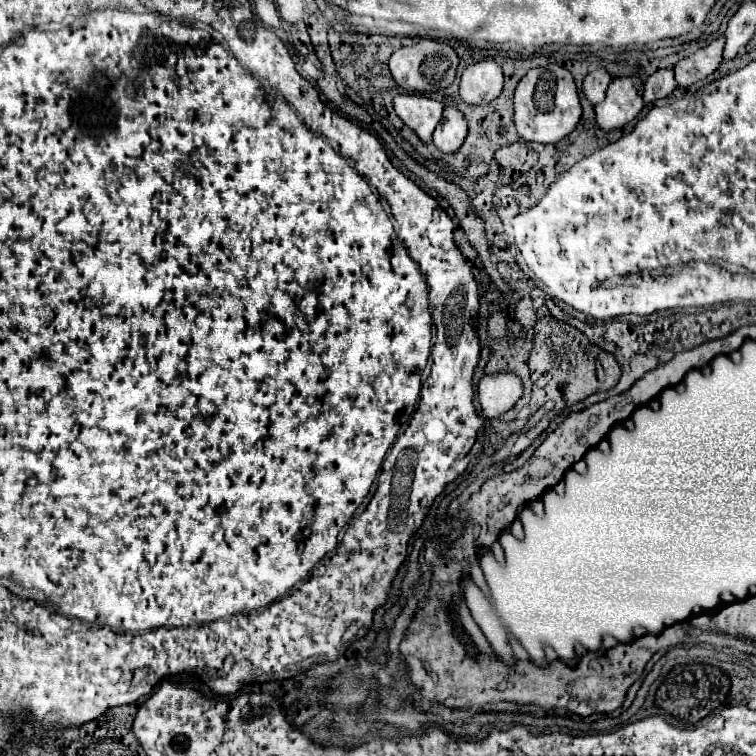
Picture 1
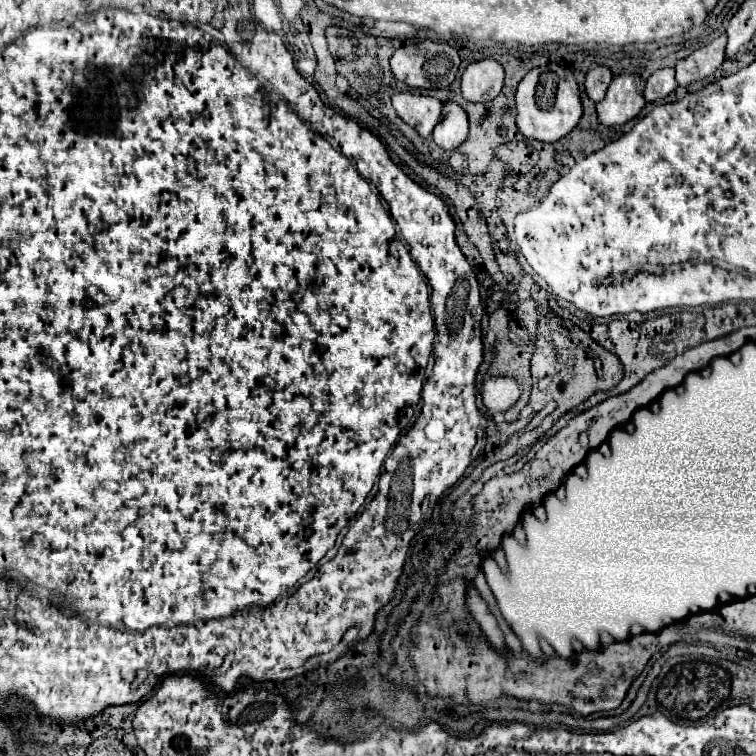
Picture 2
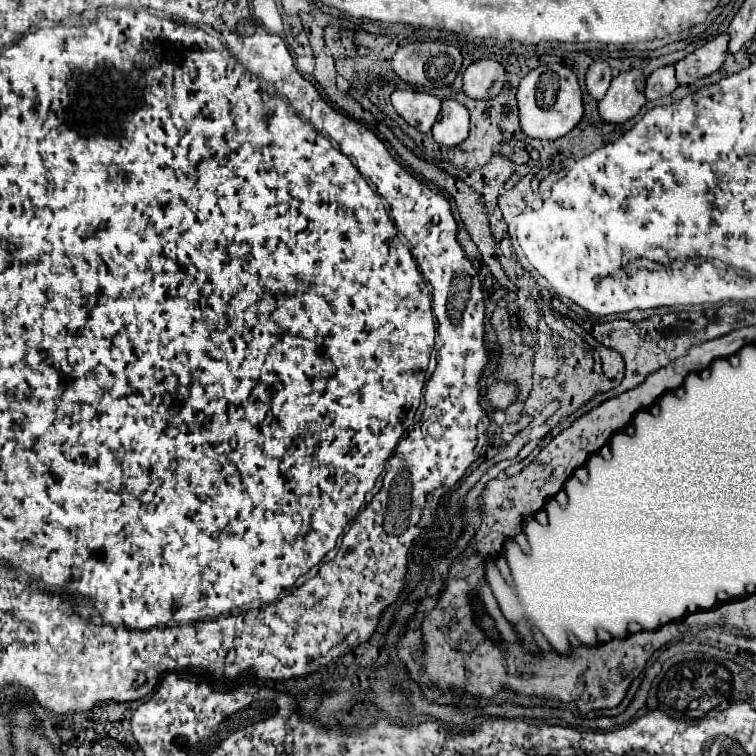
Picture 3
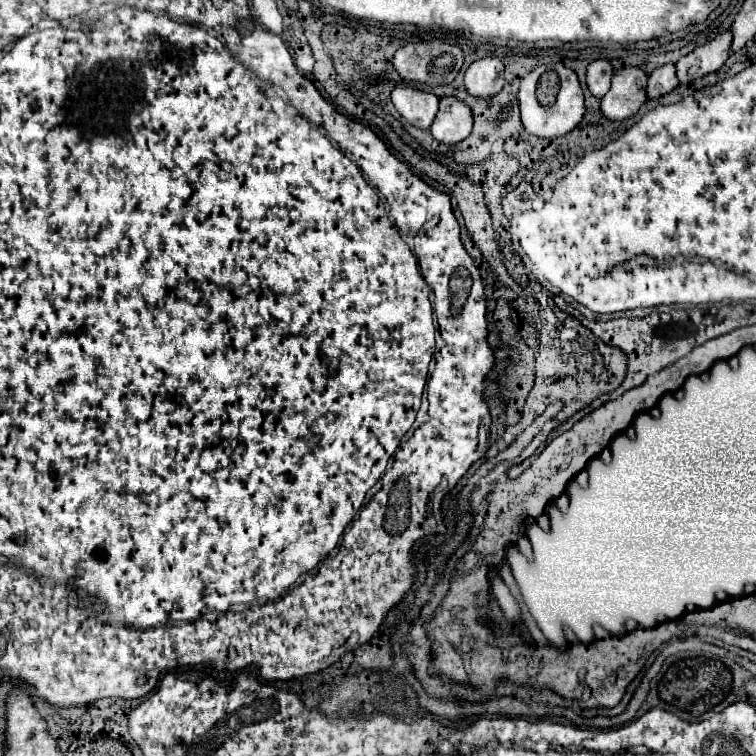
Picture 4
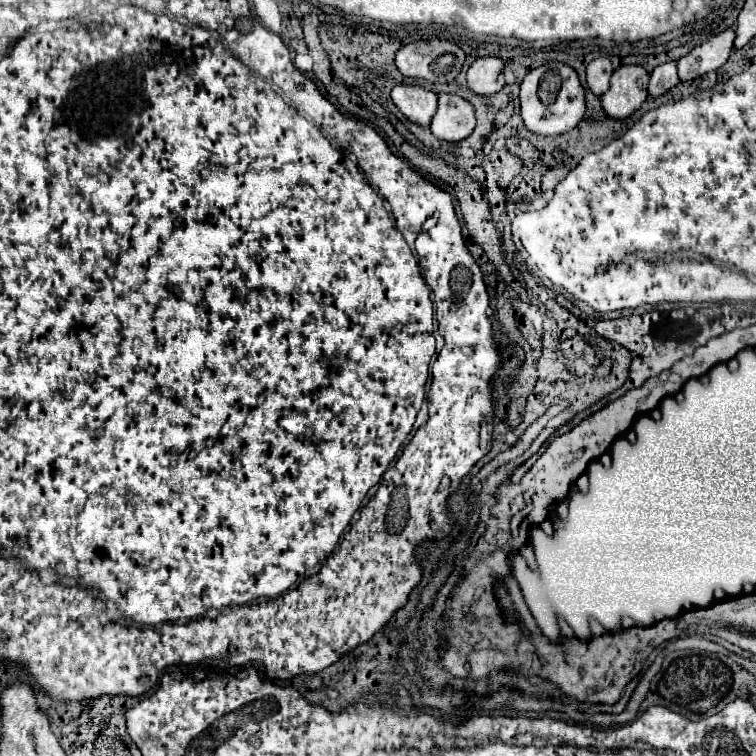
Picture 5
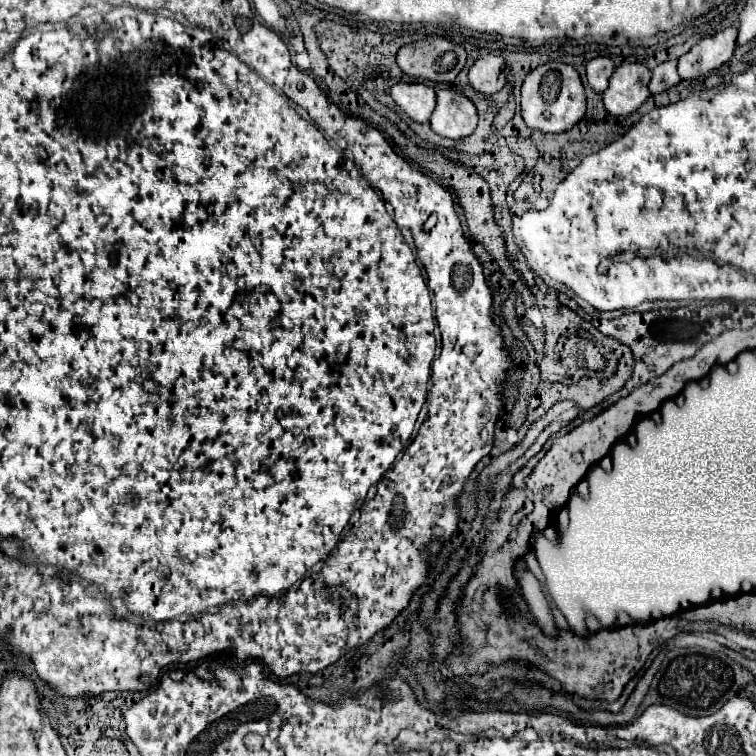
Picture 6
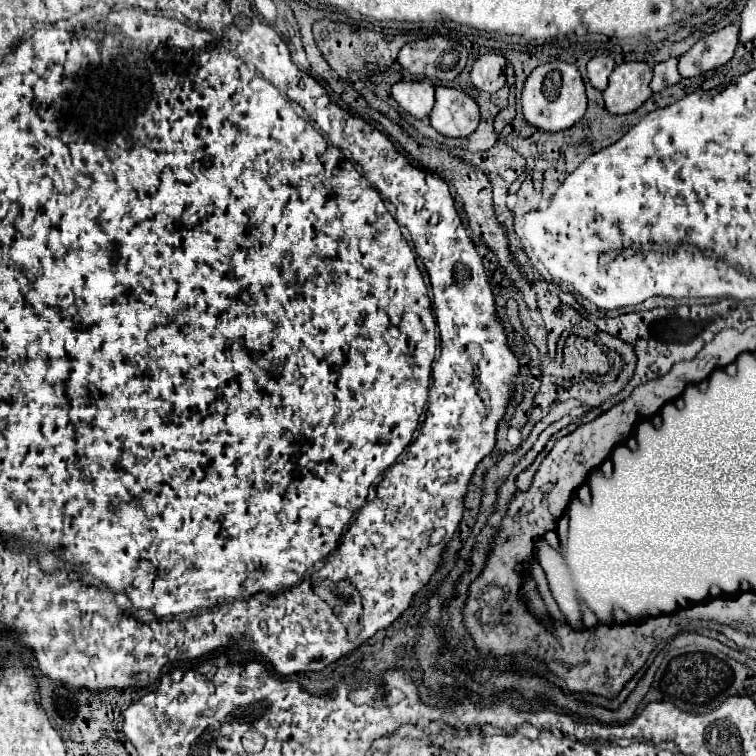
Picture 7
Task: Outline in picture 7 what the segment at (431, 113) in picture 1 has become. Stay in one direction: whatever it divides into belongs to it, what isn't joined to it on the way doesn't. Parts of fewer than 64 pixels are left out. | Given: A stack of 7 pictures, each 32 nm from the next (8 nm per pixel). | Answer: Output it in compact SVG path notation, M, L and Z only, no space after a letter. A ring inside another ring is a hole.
M426 80L422 82L398 82L392 86L392 98L404 112L416 120L426 120L434 108L434 86Z

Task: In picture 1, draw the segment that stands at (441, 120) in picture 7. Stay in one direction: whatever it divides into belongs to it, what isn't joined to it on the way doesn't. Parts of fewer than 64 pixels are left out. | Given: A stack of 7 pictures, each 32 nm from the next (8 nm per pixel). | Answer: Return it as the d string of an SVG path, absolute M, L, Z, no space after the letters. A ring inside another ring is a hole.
M446 106L442 122L434 132L434 146L444 154L454 154L456 150L460 150L466 134L468 128L464 116L454 106Z

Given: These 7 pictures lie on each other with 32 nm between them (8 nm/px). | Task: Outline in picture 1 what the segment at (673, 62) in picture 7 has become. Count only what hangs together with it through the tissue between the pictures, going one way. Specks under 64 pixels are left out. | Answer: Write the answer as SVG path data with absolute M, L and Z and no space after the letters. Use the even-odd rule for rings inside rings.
M658 70L658 72L654 72L654 74L646 80L642 98L644 98L646 104L650 104L650 102L654 102L654 100L666 98L674 88L676 88L674 72L672 72L672 70Z

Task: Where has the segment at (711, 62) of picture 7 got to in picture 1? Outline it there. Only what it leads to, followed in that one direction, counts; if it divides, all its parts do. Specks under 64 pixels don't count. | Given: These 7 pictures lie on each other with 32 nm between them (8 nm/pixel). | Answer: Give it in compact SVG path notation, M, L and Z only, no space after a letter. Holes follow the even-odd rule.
M718 38L712 44L708 44L706 48L692 54L690 58L680 60L674 66L676 82L678 82L678 72L680 72L680 84L678 86L686 88L686 86L706 78L708 74L712 74L718 68L718 64L722 62L722 48L724 48L724 38Z

